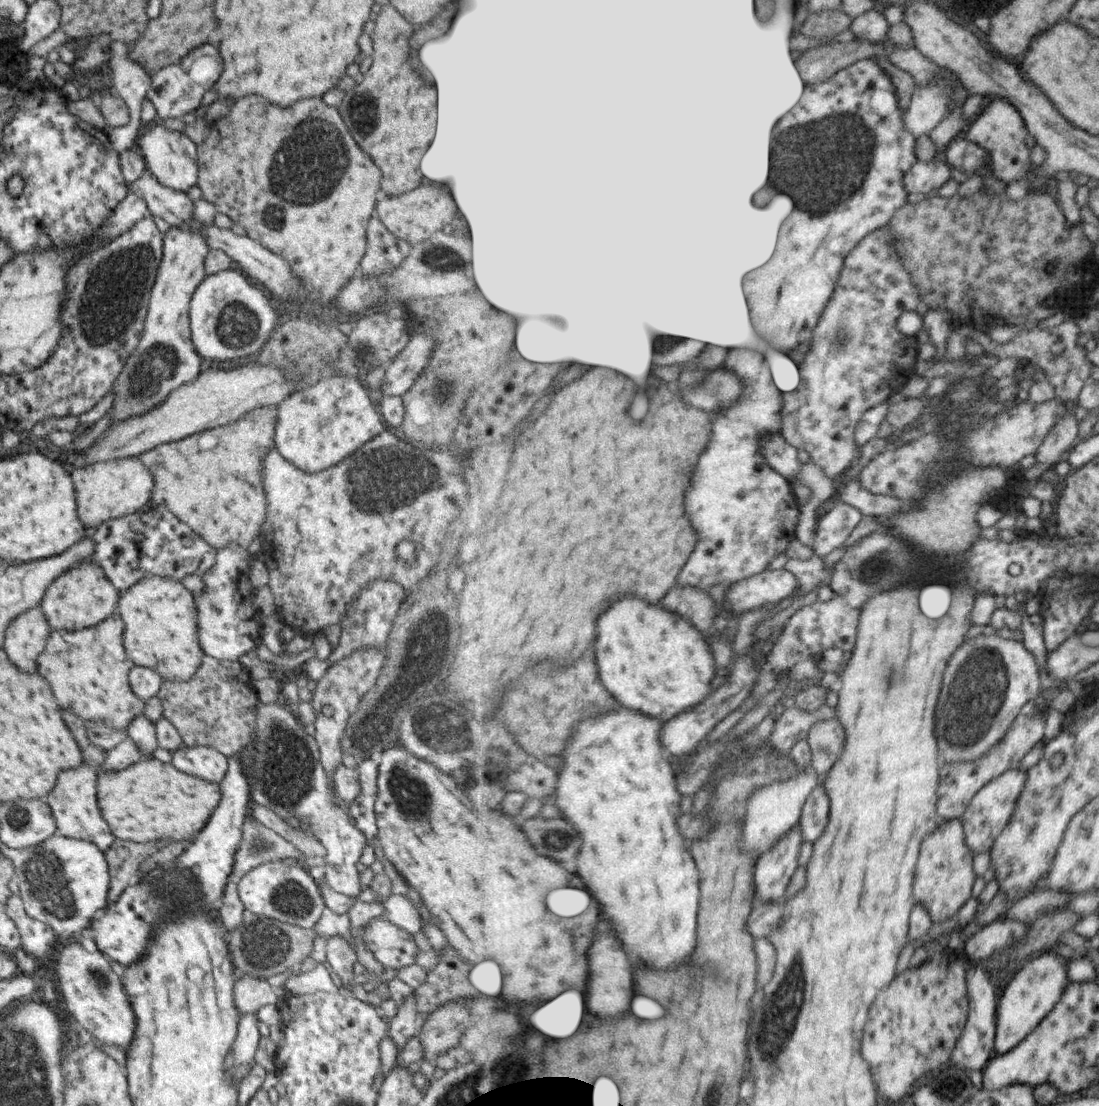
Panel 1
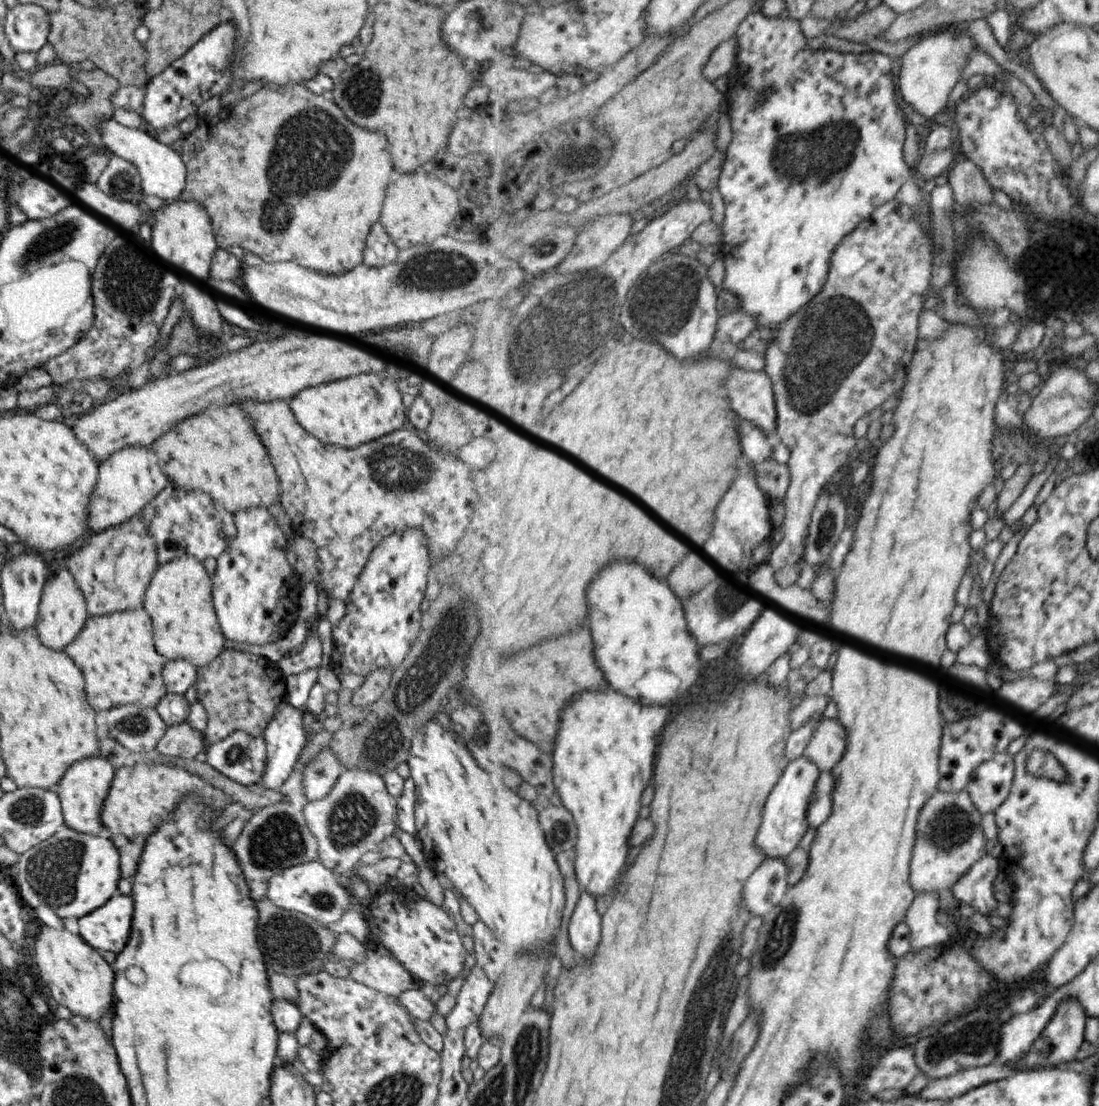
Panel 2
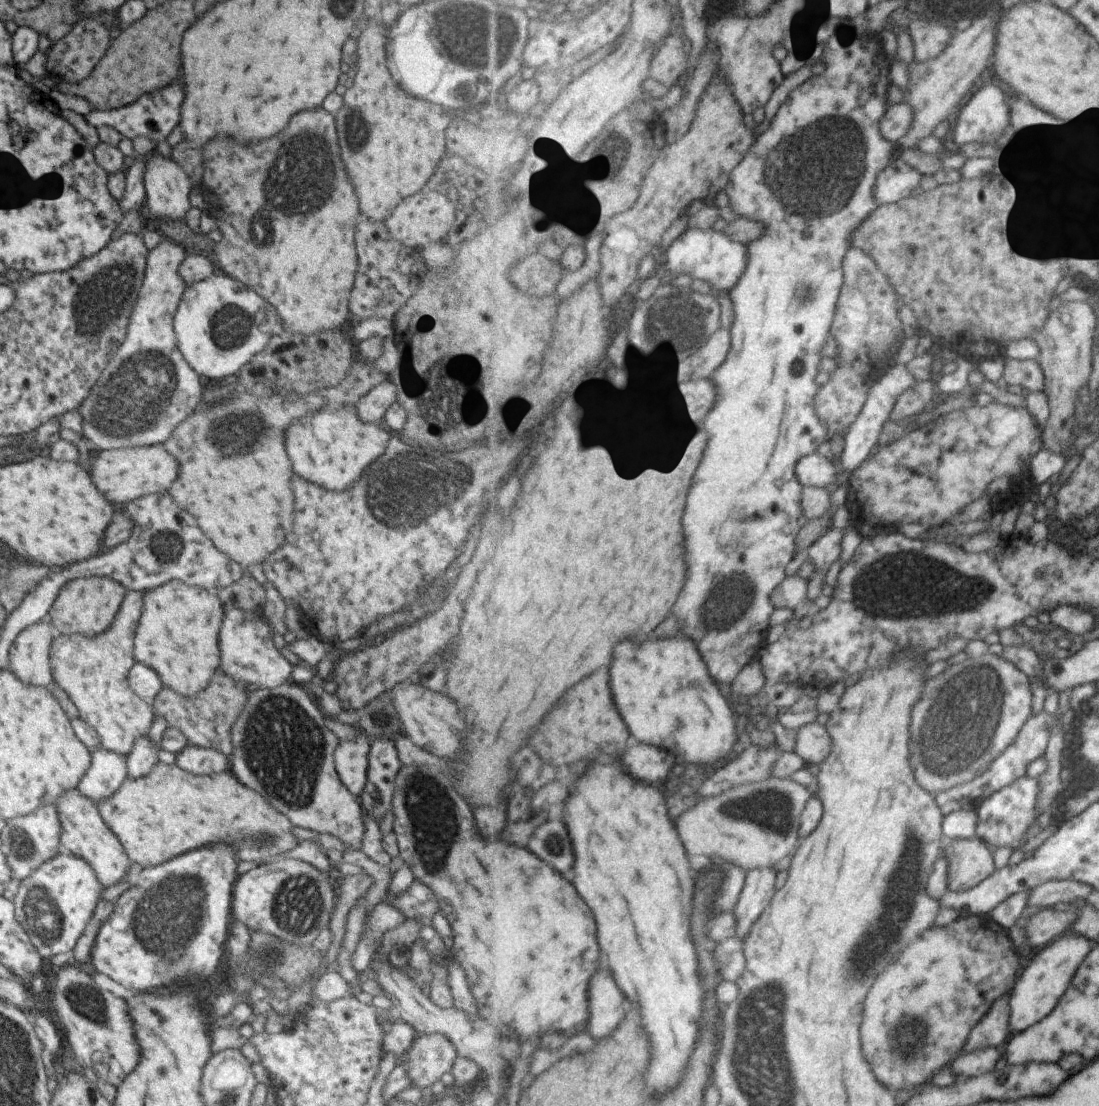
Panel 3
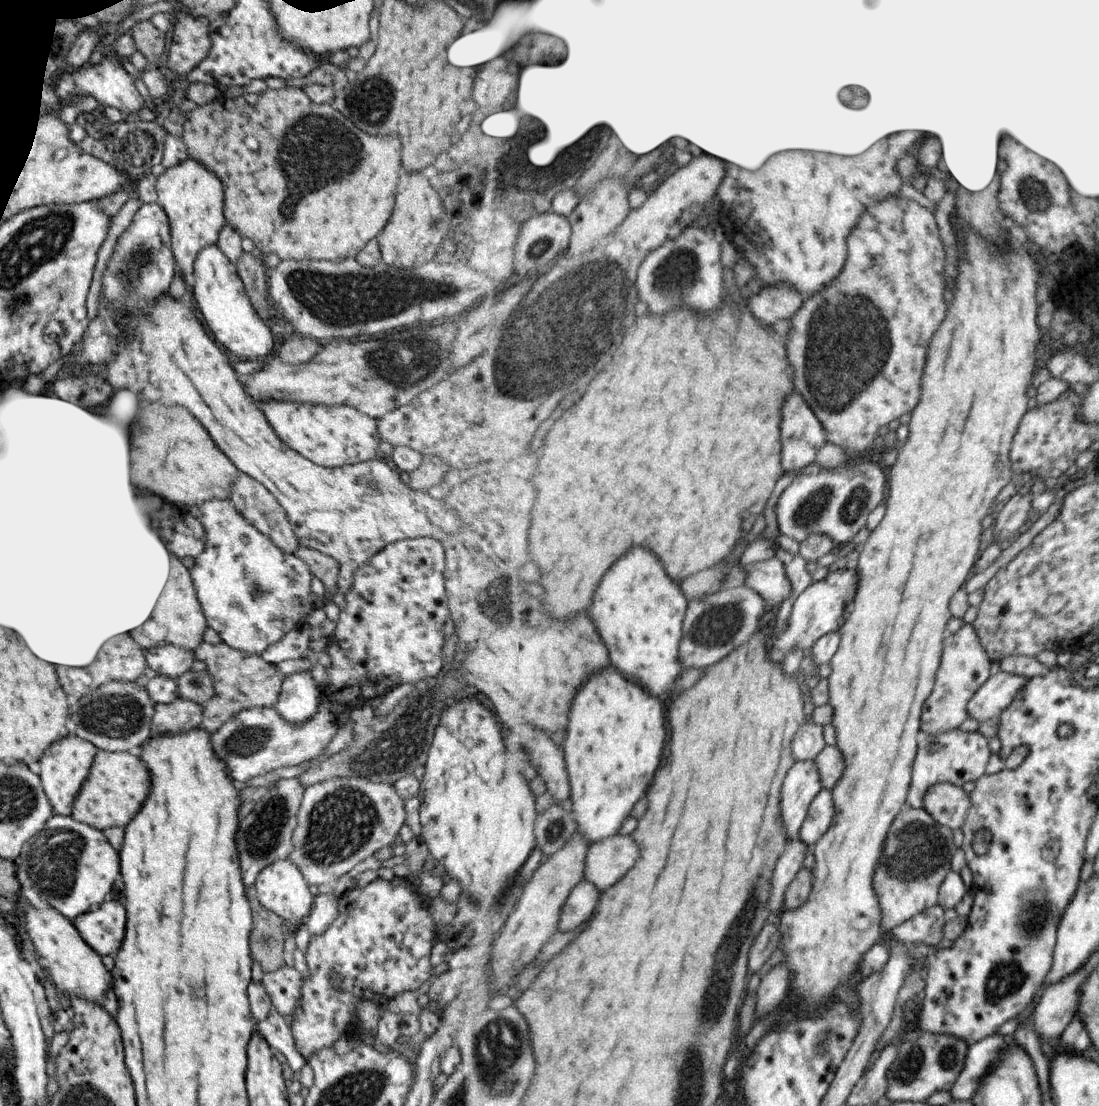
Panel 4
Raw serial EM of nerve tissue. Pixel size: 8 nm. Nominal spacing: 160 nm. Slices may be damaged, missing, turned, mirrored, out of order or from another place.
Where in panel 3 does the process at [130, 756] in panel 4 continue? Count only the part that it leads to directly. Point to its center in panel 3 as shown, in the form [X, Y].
[169, 812]

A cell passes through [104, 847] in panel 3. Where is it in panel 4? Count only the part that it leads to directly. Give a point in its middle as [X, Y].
[63, 767]

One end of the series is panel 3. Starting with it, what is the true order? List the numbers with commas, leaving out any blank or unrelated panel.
3, 1, 2, 4

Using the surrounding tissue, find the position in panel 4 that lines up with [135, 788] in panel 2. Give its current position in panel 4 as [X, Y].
[117, 782]

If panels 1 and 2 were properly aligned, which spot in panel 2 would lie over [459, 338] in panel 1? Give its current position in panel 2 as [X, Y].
[464, 355]

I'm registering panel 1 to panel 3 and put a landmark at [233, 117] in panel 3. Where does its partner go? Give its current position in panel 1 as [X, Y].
[244, 112]

